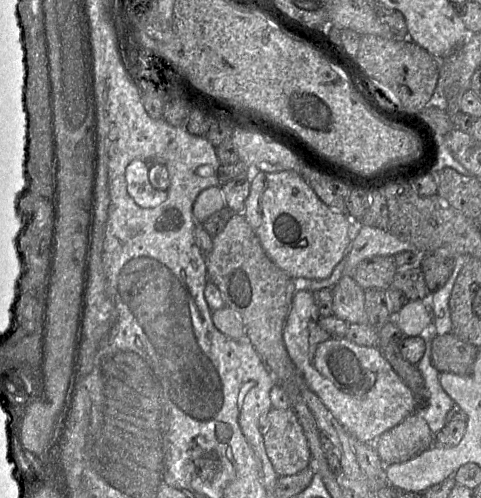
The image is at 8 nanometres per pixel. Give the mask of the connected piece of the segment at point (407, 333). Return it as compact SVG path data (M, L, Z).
M408 300L398 313L391 315L389 321L396 324L404 337L422 336L433 328L428 301Z

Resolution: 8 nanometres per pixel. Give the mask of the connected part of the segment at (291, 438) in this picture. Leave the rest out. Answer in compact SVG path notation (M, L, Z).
M271 408L263 438L267 456L279 477L295 475L311 467L307 439L291 408Z

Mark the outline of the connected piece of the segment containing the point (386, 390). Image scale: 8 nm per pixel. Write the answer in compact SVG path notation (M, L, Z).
M306 289L296 290L283 327L283 341L288 355L306 385L319 397L351 437L363 443L374 444L380 435L414 413L417 400L377 346L359 346L346 337L334 337L319 326L319 319L313 292Z

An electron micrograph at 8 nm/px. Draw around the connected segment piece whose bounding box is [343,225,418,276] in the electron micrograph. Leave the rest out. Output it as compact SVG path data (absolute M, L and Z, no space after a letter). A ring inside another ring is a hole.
M362 225L354 240L346 249L346 264L343 275L353 275L357 265L374 256L394 256L401 251L417 252L410 242L399 239L387 229Z

